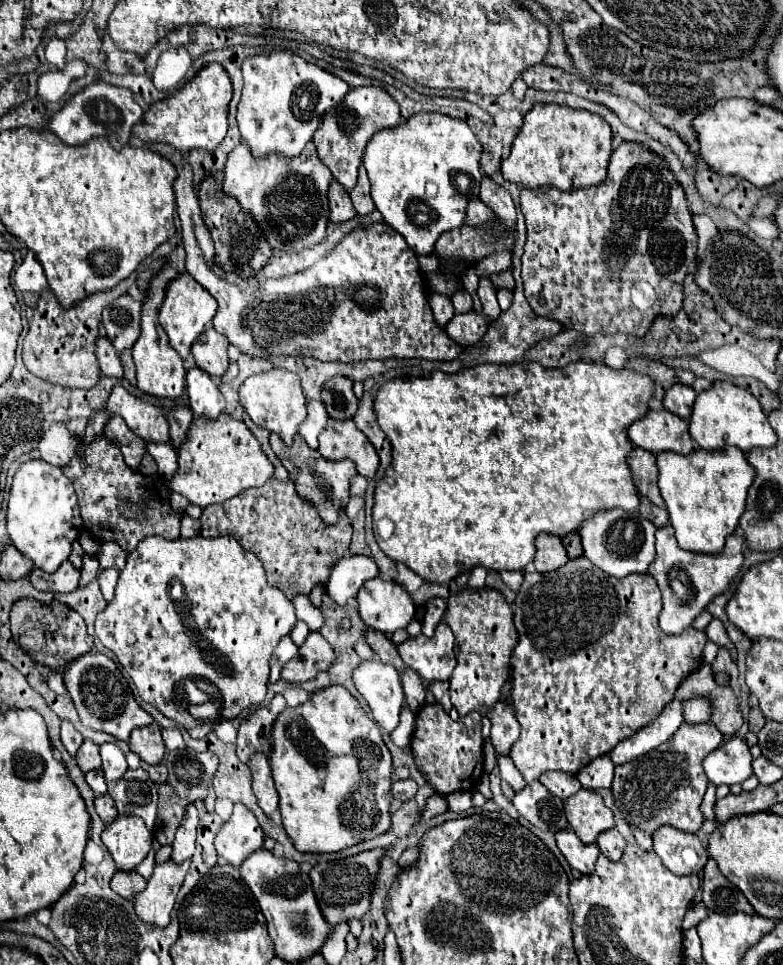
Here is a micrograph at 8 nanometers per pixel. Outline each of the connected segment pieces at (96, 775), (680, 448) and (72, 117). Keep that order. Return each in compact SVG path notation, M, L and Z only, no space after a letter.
M100 769L86 773L86 781L88 781L88 785L92 787L94 793L106 793L106 779L104 779Z
M650 409L642 419L634 421L628 427L628 439L636 447L642 447L654 455L660 451L688 455L694 449L688 423L666 409Z
M94 81L88 87L84 87L82 91L74 93L62 105L62 109L58 109L50 117L50 123L46 123L46 127L68 145L80 145L92 137L104 137L116 151L120 151L130 139L132 125L138 123L142 119L142 115L144 115L144 111L134 101L134 95L130 89L116 87L106 81Z

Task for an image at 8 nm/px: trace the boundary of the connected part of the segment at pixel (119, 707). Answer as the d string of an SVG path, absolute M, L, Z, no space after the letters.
M86 653L70 663L66 663L68 667L64 669L62 677L64 677L64 685L68 689L68 695L72 697L76 711L80 715L80 721L96 731L104 731L110 733L116 739L128 741L130 739L130 731L142 725L152 723L154 719L136 703L126 679L122 677L120 669L116 667L116 663L112 659L108 659L102 653Z

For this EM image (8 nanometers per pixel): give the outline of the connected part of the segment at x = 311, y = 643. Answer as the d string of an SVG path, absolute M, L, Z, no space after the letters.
M312 631L306 643L298 649L298 653L282 667L280 675L288 683L302 683L314 679L316 673L326 671L334 661L334 651L330 643L318 633Z

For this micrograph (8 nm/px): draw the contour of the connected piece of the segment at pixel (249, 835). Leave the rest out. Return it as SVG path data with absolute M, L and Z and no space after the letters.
M236 803L230 819L218 831L214 847L218 857L222 857L234 867L240 867L238 863L242 863L246 855L250 855L252 851L260 849L262 841L264 841L264 831L256 821L254 813L242 803Z

